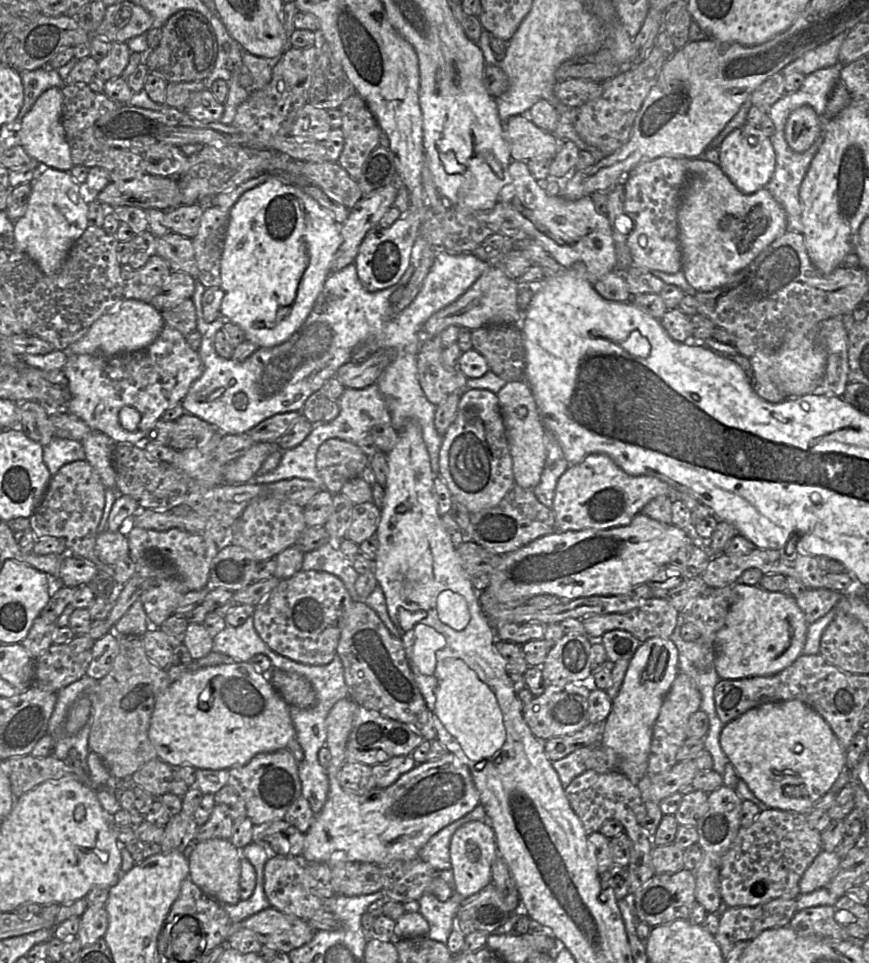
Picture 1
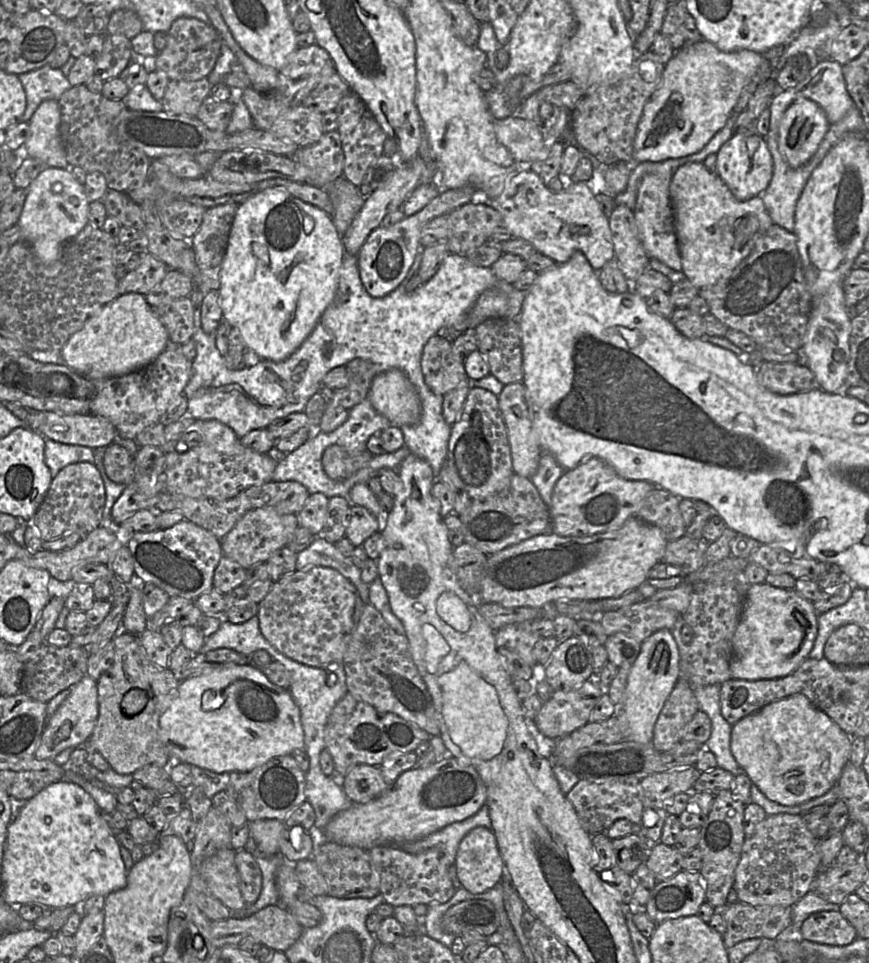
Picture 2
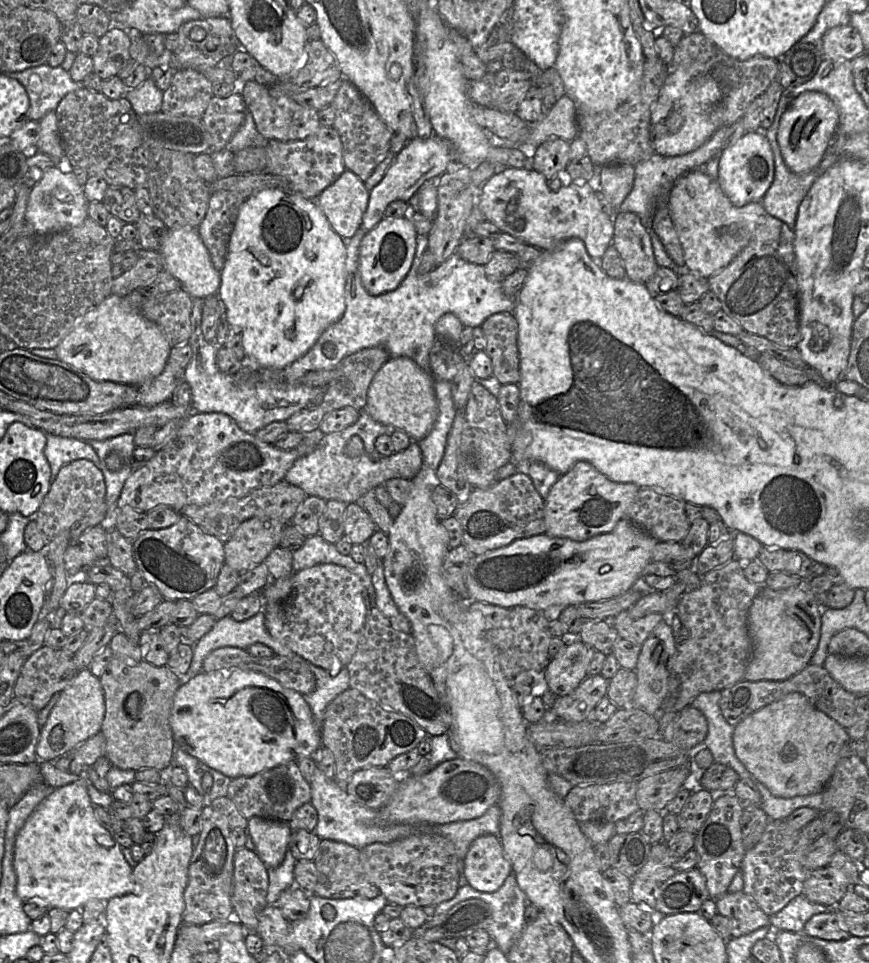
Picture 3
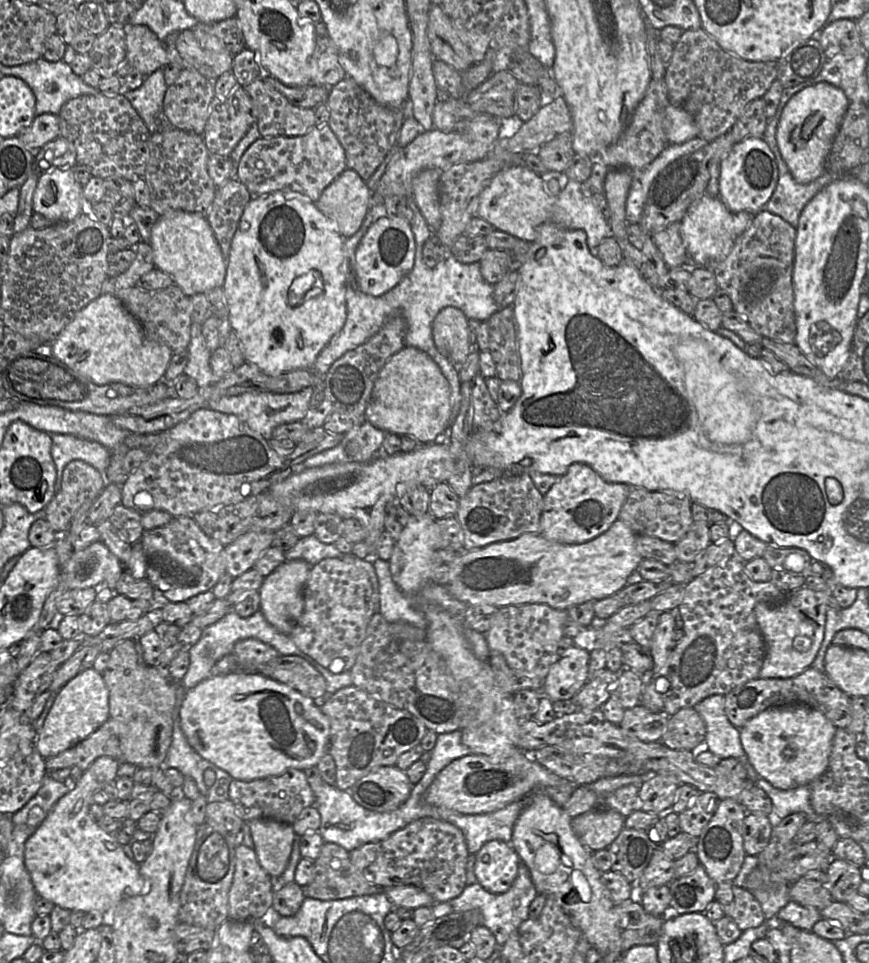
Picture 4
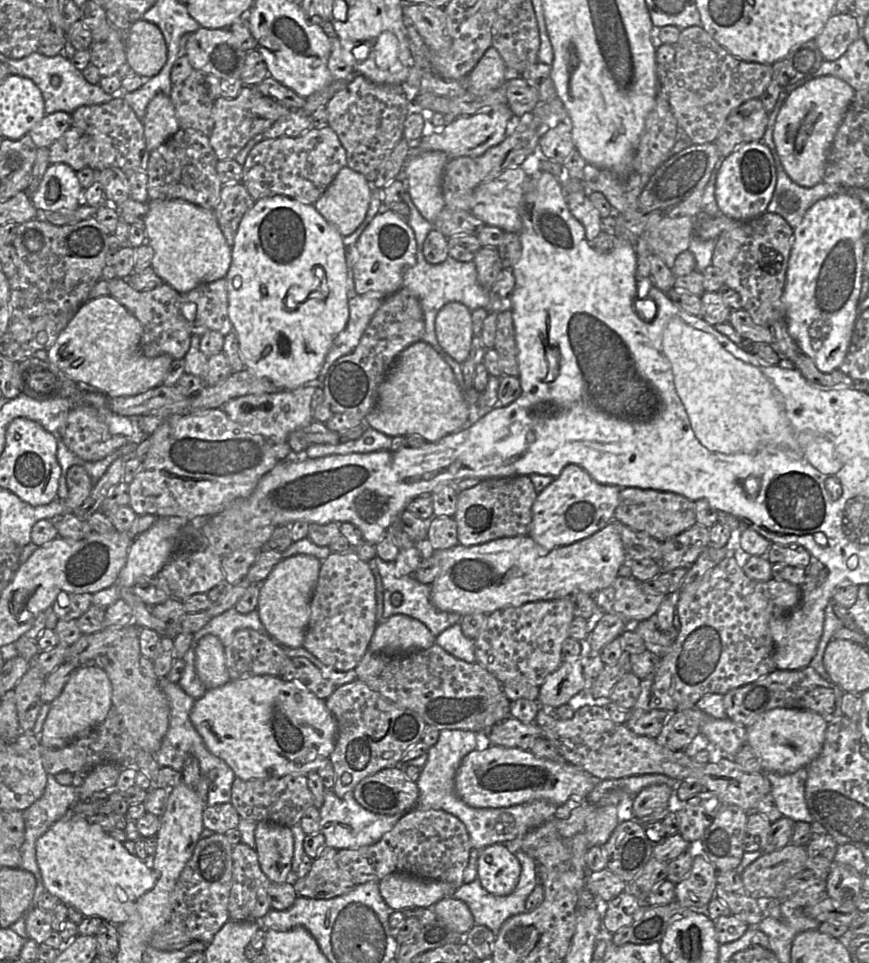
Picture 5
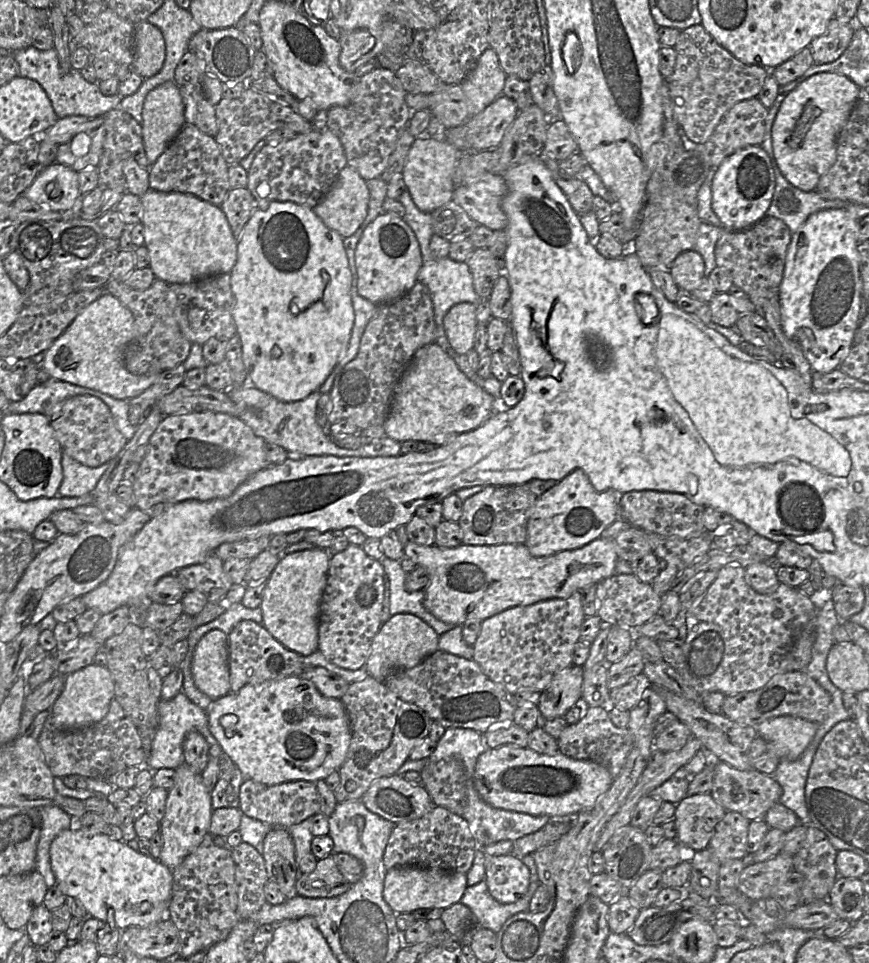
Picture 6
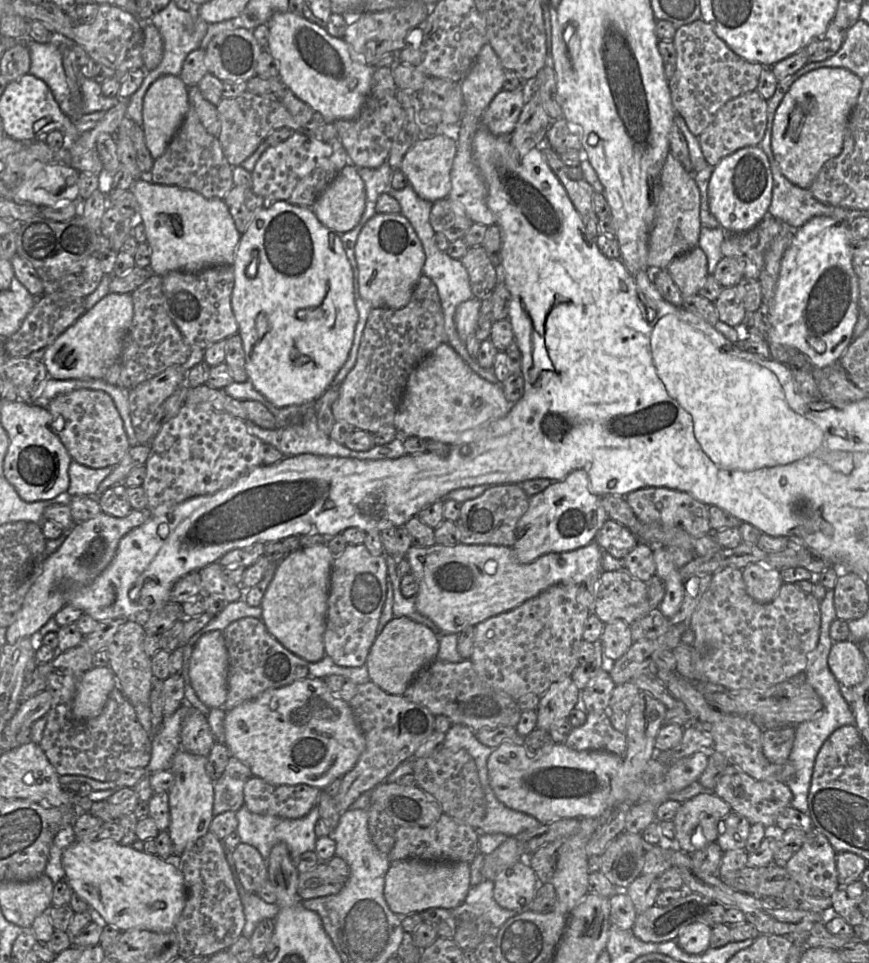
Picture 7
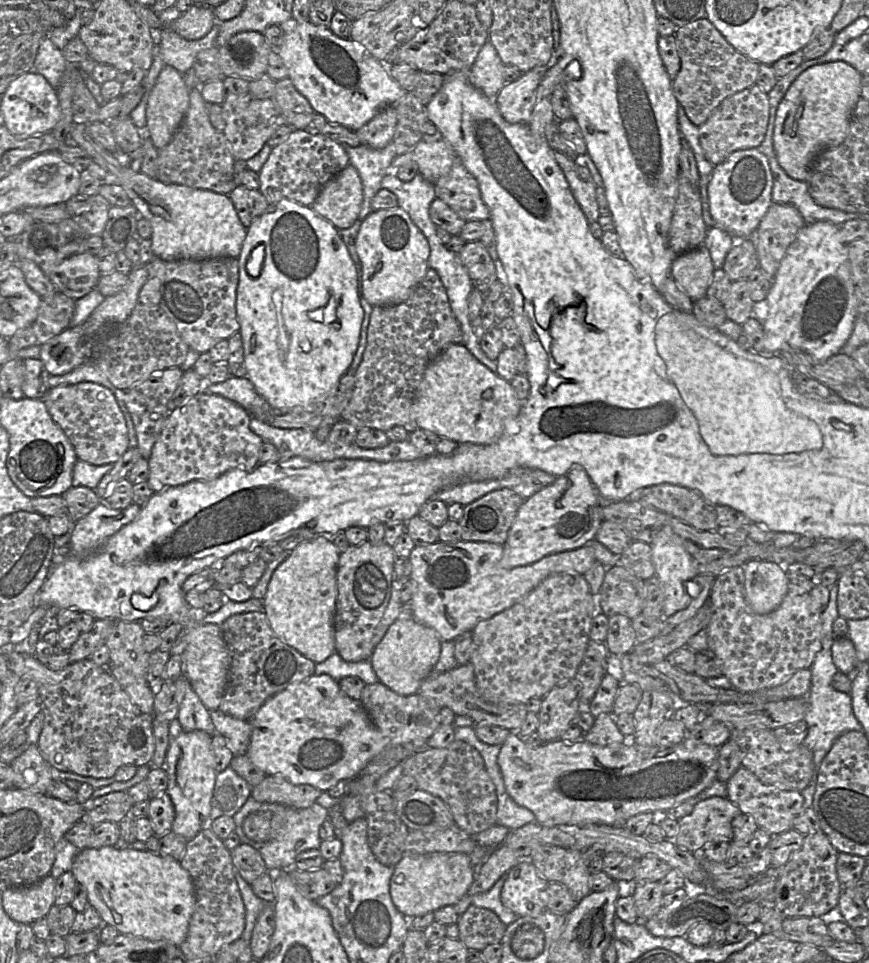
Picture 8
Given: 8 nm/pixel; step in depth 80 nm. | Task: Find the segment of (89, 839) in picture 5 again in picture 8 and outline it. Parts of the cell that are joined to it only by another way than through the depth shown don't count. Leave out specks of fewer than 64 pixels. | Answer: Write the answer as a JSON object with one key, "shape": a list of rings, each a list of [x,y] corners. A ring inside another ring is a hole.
{"shape":[[[113,846],[84,848],[74,858],[71,872],[87,890],[88,902],[120,934],[166,941],[179,947],[185,940],[195,907],[190,874],[179,861],[150,851]]]}

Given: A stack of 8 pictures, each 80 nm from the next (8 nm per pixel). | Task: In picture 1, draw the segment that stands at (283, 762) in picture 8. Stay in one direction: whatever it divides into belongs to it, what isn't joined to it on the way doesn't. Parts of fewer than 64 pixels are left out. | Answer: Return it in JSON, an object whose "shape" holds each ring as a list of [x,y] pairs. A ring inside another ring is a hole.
{"shape":[[[231,662],[217,666],[205,667],[194,672],[183,674],[179,679],[173,681],[168,688],[160,693],[155,701],[155,707],[151,716],[148,737],[153,744],[157,757],[172,768],[184,765],[196,769],[221,770],[240,767],[247,764],[258,753],[274,752],[284,749],[291,739],[296,739],[296,733],[291,721],[289,706],[271,686],[268,676],[258,671],[252,662]]]}

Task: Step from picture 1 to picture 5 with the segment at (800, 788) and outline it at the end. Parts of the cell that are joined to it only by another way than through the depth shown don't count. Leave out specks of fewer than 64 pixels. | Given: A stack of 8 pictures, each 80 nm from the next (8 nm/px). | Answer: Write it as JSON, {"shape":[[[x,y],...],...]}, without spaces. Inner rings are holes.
{"shape":[[[775,708],[762,714],[759,719],[746,727],[746,744],[749,745],[764,772],[779,775],[791,774],[808,765],[821,752],[828,723],[817,713],[809,710]]]}

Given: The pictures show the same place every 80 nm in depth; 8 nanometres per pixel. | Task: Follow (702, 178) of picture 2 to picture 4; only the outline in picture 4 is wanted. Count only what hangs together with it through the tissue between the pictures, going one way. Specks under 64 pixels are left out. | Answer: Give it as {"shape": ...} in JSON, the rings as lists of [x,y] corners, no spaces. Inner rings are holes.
{"shape":[[[705,194],[680,221],[680,234],[688,259],[696,267],[712,267],[731,251],[737,238],[750,226],[753,216],[750,212],[732,212],[719,197]]]}

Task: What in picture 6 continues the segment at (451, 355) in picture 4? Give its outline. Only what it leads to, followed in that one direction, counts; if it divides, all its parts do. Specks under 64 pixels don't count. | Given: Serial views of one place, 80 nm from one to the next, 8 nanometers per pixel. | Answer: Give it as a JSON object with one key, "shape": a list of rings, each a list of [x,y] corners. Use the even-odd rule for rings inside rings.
{"shape":[[[462,302],[452,306],[444,316],[443,327],[453,350],[466,355],[474,345],[477,329],[476,304]]]}

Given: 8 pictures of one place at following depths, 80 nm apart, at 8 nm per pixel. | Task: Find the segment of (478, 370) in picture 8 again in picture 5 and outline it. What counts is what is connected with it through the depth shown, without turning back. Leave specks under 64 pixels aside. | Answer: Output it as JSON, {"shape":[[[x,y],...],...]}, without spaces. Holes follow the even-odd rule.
{"shape":[[[424,341],[411,344],[396,358],[378,387],[372,411],[365,417],[365,424],[389,437],[421,436],[426,443],[434,443],[468,425],[470,409],[463,390],[457,383],[451,367],[439,353]]]}

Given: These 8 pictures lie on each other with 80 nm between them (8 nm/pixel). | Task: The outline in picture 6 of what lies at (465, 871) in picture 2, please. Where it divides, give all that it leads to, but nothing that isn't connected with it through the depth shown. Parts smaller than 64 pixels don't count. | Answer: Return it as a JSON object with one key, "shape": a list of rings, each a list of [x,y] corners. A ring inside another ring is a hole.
{"shape":[[[512,854],[489,855],[484,865],[488,891],[498,902],[514,903],[527,892],[530,871],[520,858]]]}

